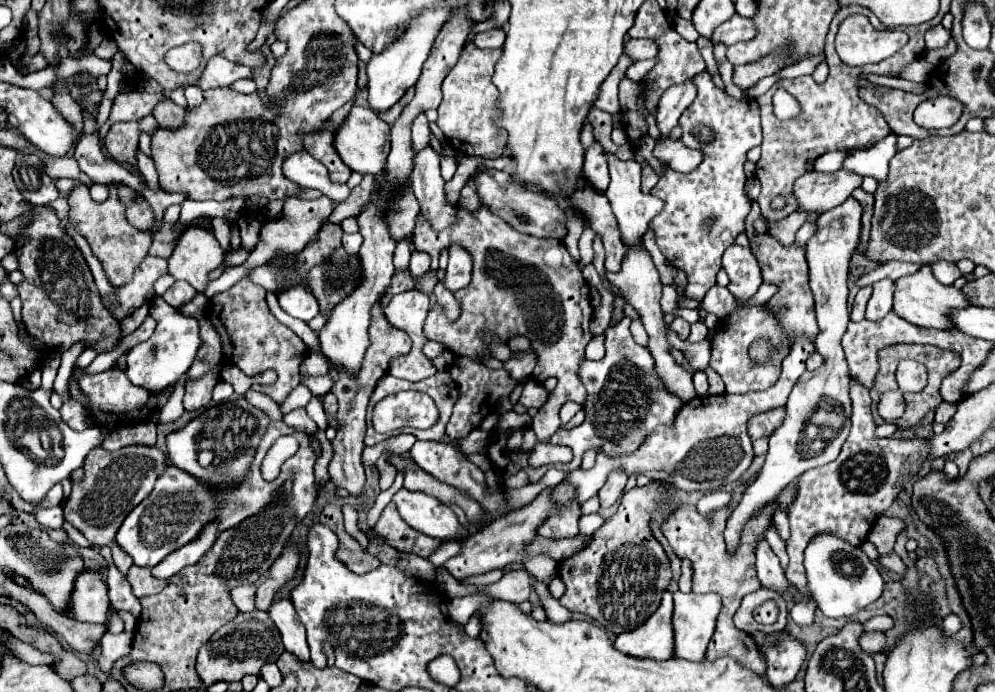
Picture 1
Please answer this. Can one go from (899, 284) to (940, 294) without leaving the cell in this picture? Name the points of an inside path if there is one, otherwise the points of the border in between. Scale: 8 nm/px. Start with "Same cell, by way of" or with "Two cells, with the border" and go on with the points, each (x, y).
Same cell, by way of (905, 281), (920, 290)

